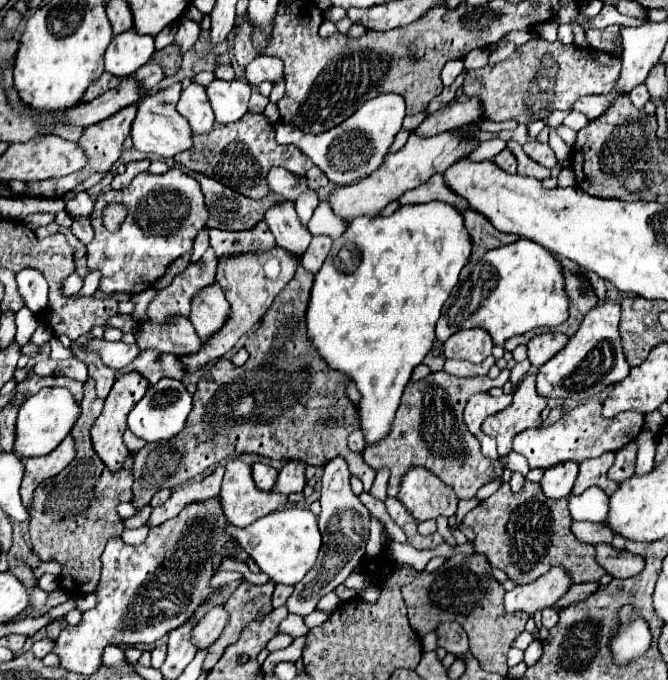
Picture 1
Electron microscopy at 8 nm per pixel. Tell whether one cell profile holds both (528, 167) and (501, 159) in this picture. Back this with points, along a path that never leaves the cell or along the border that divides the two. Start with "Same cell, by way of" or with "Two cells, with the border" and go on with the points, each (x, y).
Two cells, with the border (507, 149), (510, 150), (510, 152), (512, 152), (512, 154), (514, 154), (514, 156), (516, 157), (517, 173)

